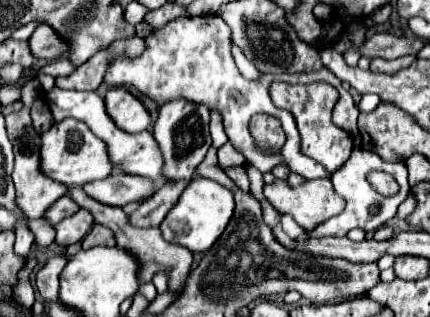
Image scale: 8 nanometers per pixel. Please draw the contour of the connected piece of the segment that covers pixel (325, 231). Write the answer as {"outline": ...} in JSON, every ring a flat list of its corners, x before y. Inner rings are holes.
{"outline":[[354,148,354,150,352,150,352,156,348,158,348,162,344,162,342,168,338,168,338,170,332,174,330,180,332,180,334,190,346,200,346,208,344,208,338,216,334,216,334,218,322,222,318,228,314,228,314,230,308,234,310,238,346,236,348,230,352,230,352,228,362,228,362,230,366,230,366,232,368,232,368,230,378,230,382,224,386,224,390,218,394,218,398,206,400,206,400,204,408,198,408,194,410,194,408,170,406,170,404,164,400,164,400,162,382,162,382,158,378,158,378,154,368,152,368,150,362,150,362,148],[370,170,384,170,384,172,392,174,392,176,396,178,396,182,400,184,400,192,398,192,396,196,388,196,388,198,386,198,386,196,380,196,376,190,372,190,372,186,370,186,368,180,366,180,366,174,368,174],[372,206,378,206,378,210,372,212]]}

